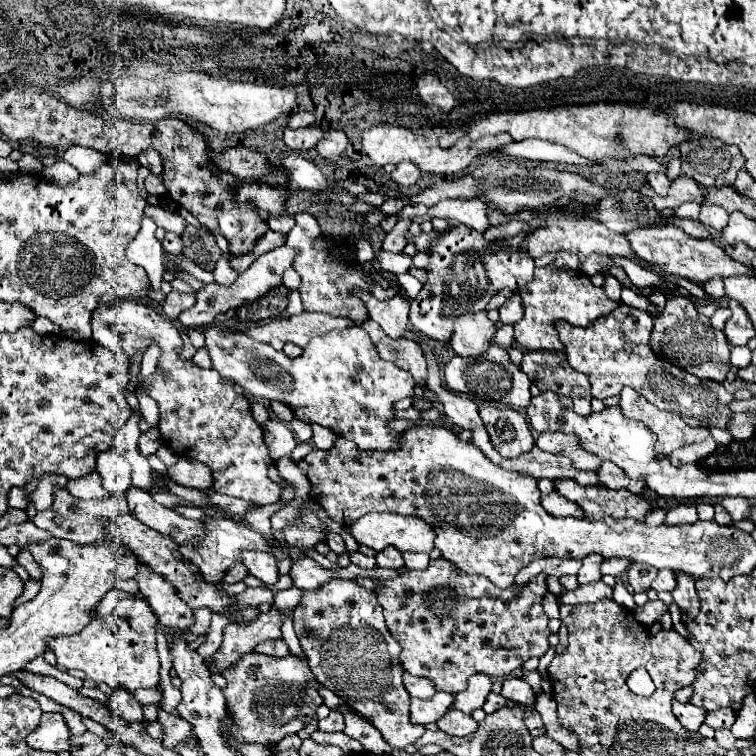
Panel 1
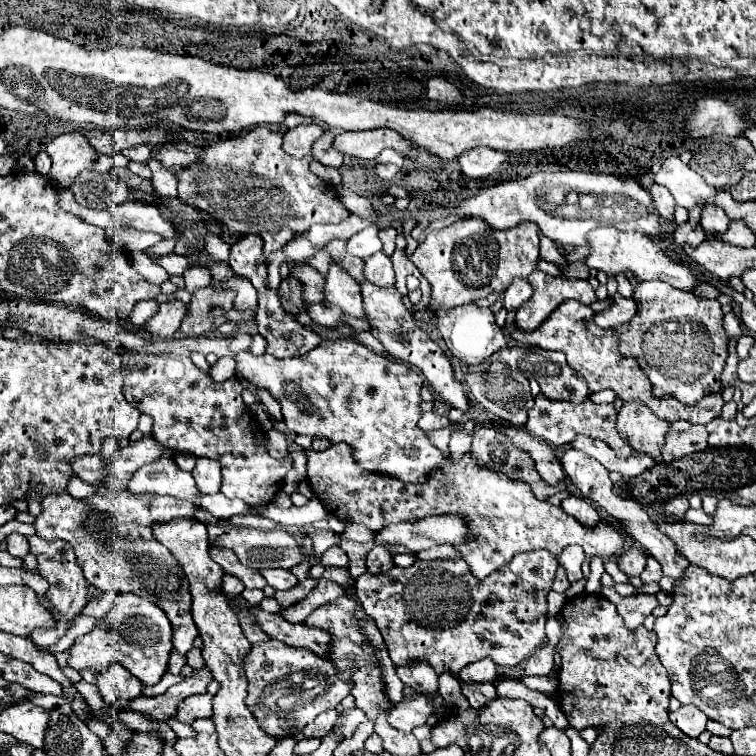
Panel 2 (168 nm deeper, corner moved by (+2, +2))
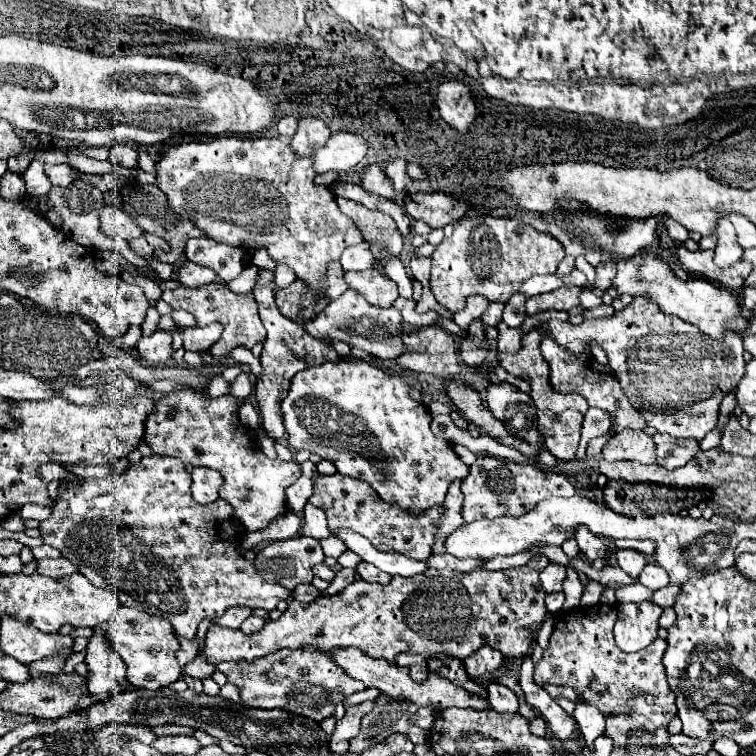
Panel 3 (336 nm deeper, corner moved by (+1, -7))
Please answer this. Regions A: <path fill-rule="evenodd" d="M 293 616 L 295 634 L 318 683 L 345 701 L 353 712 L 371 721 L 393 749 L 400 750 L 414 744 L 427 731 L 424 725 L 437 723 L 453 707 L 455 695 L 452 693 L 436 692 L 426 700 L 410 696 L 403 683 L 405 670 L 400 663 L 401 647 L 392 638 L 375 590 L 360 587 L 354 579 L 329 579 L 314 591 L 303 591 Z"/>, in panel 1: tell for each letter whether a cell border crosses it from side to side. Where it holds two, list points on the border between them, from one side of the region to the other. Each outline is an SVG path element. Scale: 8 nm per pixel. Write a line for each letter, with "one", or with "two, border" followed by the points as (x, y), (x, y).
A: two, border (411, 697), (409, 699), (409, 718), (414, 723), (423, 725)

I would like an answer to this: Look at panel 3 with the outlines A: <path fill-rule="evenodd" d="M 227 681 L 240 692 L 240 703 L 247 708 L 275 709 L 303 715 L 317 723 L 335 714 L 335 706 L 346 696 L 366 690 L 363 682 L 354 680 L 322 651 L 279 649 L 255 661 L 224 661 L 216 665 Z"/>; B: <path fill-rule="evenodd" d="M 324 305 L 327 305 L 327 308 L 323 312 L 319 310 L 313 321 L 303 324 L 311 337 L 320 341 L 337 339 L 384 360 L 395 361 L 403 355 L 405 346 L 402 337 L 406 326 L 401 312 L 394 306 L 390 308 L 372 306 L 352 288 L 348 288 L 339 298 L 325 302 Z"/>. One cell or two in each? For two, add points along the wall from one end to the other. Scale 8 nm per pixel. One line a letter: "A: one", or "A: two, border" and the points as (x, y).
A: one
B: one

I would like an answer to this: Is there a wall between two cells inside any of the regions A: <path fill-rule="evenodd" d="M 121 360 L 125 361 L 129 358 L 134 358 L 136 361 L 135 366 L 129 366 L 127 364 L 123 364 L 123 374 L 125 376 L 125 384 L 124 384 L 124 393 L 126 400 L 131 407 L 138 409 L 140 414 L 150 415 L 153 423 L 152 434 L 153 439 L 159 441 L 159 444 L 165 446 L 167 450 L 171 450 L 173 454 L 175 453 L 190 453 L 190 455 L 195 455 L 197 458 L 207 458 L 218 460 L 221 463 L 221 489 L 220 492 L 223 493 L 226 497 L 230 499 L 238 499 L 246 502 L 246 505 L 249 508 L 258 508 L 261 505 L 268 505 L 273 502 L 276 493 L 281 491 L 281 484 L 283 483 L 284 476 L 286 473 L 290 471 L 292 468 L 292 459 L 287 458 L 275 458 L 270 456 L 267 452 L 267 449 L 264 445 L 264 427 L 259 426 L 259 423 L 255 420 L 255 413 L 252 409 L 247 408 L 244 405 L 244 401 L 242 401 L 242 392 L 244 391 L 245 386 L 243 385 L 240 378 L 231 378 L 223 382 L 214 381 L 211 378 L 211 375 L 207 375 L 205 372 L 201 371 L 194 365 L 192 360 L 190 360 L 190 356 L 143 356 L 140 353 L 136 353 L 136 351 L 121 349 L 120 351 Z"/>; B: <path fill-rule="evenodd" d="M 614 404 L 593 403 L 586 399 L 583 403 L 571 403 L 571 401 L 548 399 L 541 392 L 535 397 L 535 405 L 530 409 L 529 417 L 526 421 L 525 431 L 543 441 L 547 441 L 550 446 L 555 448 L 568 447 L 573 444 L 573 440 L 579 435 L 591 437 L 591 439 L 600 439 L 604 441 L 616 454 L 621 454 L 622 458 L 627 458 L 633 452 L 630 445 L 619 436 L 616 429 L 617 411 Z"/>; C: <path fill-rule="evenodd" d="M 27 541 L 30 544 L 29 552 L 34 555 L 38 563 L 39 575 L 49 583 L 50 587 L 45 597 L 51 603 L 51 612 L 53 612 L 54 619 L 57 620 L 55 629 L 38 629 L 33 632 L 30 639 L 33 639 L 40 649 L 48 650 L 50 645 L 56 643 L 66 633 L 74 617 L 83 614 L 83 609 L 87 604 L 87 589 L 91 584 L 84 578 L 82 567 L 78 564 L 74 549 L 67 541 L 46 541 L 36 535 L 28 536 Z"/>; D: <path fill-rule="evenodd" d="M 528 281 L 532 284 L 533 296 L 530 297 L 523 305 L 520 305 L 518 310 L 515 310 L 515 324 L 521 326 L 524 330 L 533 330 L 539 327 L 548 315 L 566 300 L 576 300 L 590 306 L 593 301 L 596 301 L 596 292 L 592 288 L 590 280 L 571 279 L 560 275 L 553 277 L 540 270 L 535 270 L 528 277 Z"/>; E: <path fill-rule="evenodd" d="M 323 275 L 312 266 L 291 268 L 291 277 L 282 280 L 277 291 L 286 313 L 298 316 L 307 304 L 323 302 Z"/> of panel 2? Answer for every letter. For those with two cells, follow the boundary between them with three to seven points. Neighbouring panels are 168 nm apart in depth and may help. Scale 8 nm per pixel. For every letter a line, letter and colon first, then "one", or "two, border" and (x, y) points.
A: one
B: one
C: one
D: one
E: two, border (290, 277), (294, 277), (302, 284), (302, 298), (306, 304)

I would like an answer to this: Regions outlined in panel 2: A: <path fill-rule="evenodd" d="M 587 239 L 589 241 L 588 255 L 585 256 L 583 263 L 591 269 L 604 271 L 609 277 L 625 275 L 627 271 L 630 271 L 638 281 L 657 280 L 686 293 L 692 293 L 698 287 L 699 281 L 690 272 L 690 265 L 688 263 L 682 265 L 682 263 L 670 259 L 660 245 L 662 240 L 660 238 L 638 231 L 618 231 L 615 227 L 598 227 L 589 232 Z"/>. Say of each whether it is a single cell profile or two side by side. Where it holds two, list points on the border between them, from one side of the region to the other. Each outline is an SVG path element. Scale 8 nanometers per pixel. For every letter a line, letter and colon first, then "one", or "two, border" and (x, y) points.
A: one

